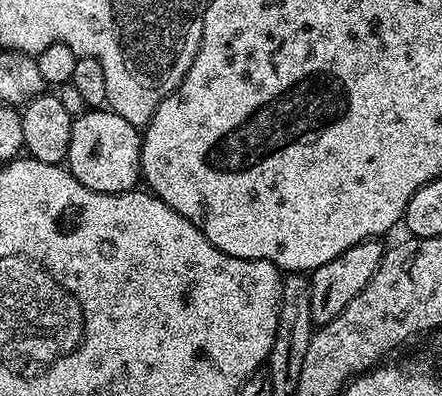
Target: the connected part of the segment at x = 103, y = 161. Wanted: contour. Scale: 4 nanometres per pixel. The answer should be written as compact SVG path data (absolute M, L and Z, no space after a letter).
M87 108L72 121L65 163L74 178L93 192L124 194L141 182L141 130L109 108Z

